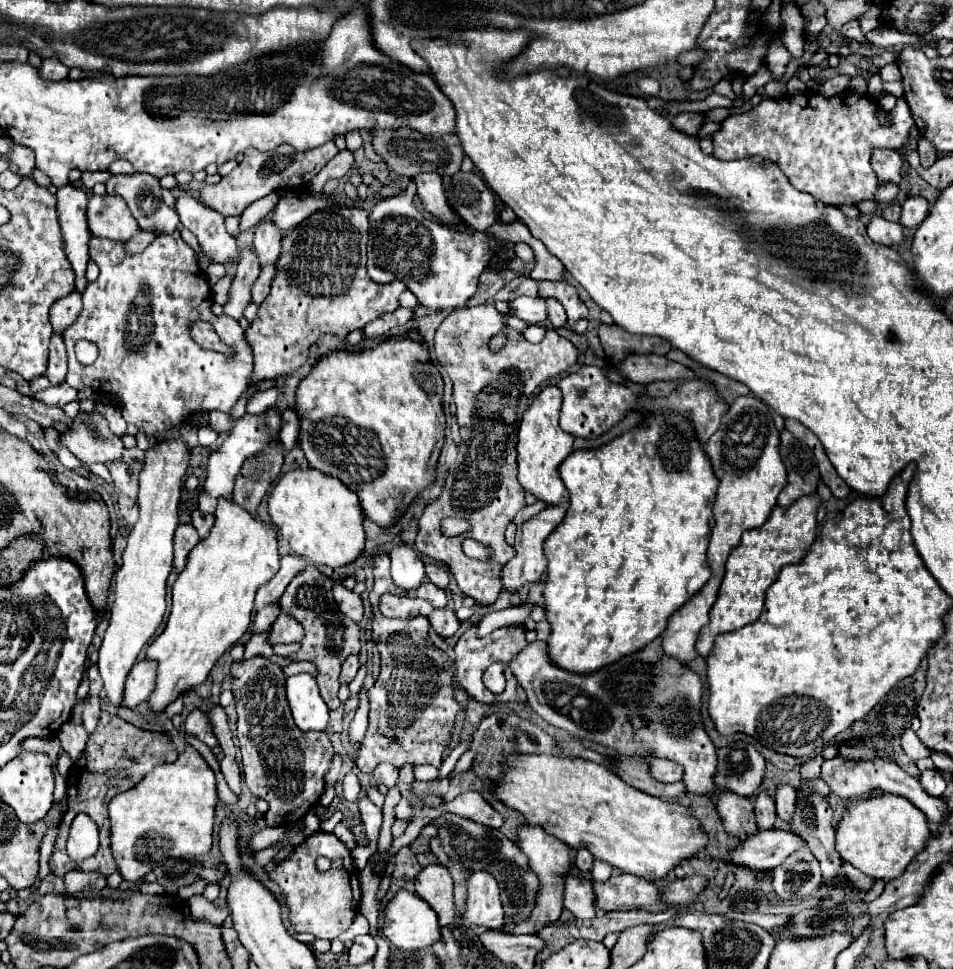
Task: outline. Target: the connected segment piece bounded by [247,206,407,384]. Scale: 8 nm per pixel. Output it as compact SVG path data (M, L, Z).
M329 206L325 210L317 210L283 236L271 292L259 306L259 318L247 330L247 340L255 354L253 384L265 378L277 380L299 370L307 362L309 346L315 344L323 334L335 334L339 340L345 340L349 332L361 330L365 324L399 308L399 296L407 290L407 286L401 280L391 284L375 284L367 276L367 240L367 212L355 206Z

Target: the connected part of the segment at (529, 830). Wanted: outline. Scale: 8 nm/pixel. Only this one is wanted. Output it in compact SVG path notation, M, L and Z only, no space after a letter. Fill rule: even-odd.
M521 824L517 828L519 836L519 850L529 858L529 868L531 872L537 874L539 878L539 890L535 896L535 908L531 910L531 916L527 922L557 922L561 912L563 912L563 888L565 888L565 874L571 868L571 848L557 840L555 836L547 834L543 826L531 826L531 824Z

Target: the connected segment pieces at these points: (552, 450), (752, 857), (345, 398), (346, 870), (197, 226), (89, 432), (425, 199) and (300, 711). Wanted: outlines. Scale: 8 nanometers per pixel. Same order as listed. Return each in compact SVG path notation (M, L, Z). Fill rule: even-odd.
M545 386L531 402L529 410L525 410L521 426L519 426L519 442L517 442L517 460L519 460L519 484L531 492L537 500L545 504L565 504L569 500L569 492L559 478L559 464L573 452L573 436L559 426L559 410L561 410L561 392L557 386Z
M769 828L769 830L759 830L755 836L747 836L743 844L727 856L729 862L743 864L749 870L771 870L779 866L789 854L795 850L807 846L807 842L789 830L779 830L779 828Z
M413 340L383 342L359 354L329 354L315 364L311 374L297 388L297 412L301 418L299 442L311 468L339 478L357 492L369 520L379 528L391 528L417 494L435 482L429 460L431 456L439 456L445 444L445 412L441 398L443 378L429 360L429 354Z
M315 832L313 836L305 838L295 850L285 858L273 872L271 878L277 880L281 886L287 906L291 910L289 920L297 932L309 932L317 938L333 940L349 930L353 924L355 914L359 912L361 904L361 884L359 884L359 870L351 858L349 848L329 832ZM317 858L329 858L331 868L327 872L317 870Z
M179 196L175 208L181 224L197 236L203 254L213 264L227 266L233 262L233 256L239 256L235 238L225 230L223 216L219 212L207 208L191 196Z
M99 412L77 414L73 428L63 432L63 446L67 446L83 464L115 462L123 454L123 442L115 436Z
M425 172L423 176L415 176L415 182L417 182L417 194L421 198L425 212L429 212L435 220L439 220L441 224L445 224L447 228L451 228L455 232L465 232L465 234L475 232L451 208L447 194L445 194L445 188L443 188L443 180L437 172Z
M297 674L287 678L287 700L293 720L303 732L327 728L329 708L323 702L311 674Z

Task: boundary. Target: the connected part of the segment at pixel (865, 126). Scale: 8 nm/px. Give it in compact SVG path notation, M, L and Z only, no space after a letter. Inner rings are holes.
M811 92L785 96L781 100L765 98L751 110L741 114L731 114L721 122L721 128L713 134L713 156L719 160L741 160L749 156L767 158L785 172L785 176L795 188L811 194L823 204L837 206L837 208L843 204L857 206L863 200L875 198L879 188L877 174L869 164L871 150L875 146L903 148L907 146L907 142L901 142L901 140L911 140L911 128L915 126L915 120L911 116L911 108L907 100L899 98L897 106L891 112L887 112L887 118L891 124L887 126L881 124L879 104L871 96L857 94L857 92L847 92L843 96L831 96L831 98L825 98L821 94L811 94Z

